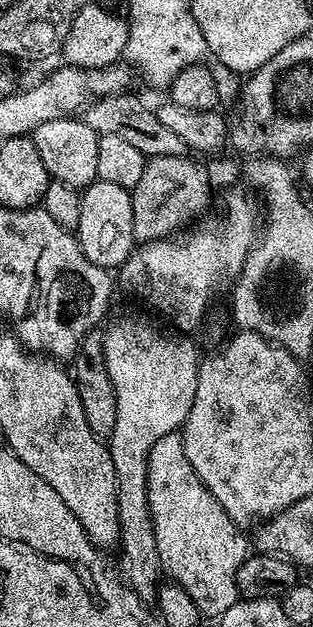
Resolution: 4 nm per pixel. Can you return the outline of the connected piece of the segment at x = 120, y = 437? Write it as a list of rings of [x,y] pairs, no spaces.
[[[121,317],[103,333],[106,366],[117,396],[117,418],[114,429],[108,436],[107,446],[113,459],[114,474],[117,475],[118,483],[119,545],[121,550],[123,549],[127,563],[127,583],[138,598],[148,605],[154,604],[163,579],[160,555],[157,552],[156,531],[148,501],[148,455],[156,441],[182,428],[189,411],[192,410],[201,364],[201,355],[197,353],[191,341],[193,339],[177,331],[170,332],[145,319]]]

